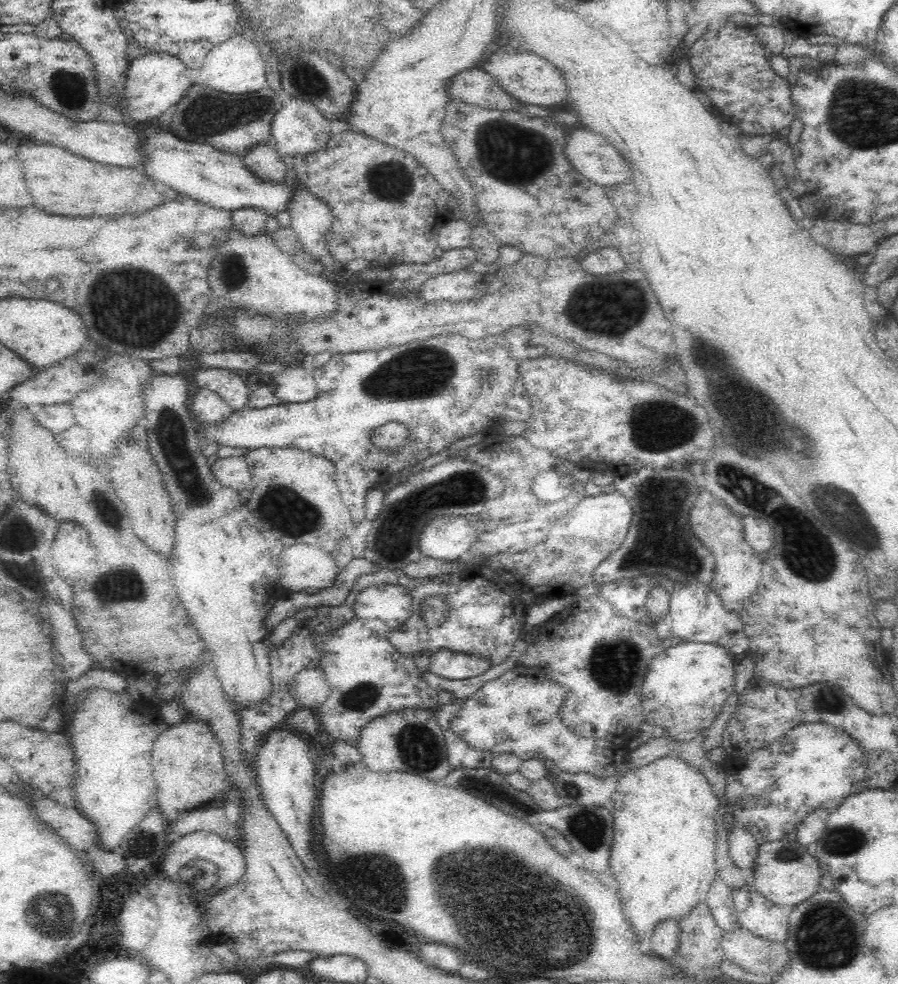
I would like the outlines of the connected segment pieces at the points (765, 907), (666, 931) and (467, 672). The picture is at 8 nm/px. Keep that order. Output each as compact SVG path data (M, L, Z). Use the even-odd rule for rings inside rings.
M750 882L732 890L733 903L742 928L753 935L783 943L788 934L788 910L770 902Z
M668 920L668 922L660 922L654 928L653 934L648 938L646 944L640 947L642 954L651 952L662 958L673 958L674 951L679 945L679 927L680 920Z
M440 649L432 653L423 665L427 666L430 672L450 680L472 678L484 674L491 667L490 663L482 657L452 652L448 649Z

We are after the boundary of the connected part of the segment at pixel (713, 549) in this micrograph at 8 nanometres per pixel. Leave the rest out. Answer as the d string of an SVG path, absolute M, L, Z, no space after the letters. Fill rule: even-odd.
M709 499L703 505L694 506L690 510L690 528L696 534L704 548L715 556L715 571L709 587L722 599L723 605L728 612L740 613L744 608L744 602L750 598L748 588L754 582L752 594L756 594L756 586L760 582L760 570L762 570L762 558L746 542L742 514L730 510L726 503L718 499ZM754 578L754 580L752 580Z

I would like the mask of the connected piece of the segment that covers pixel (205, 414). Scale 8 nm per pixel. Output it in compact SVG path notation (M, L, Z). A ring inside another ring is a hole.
M202 387L193 388L188 409L196 423L210 424L225 421L234 412L220 395Z

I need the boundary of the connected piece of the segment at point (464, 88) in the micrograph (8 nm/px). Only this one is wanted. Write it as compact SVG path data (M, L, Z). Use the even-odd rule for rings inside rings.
M480 66L460 70L450 80L448 94L450 98L457 98L488 110L518 111L518 106L522 103L508 94L494 77Z

